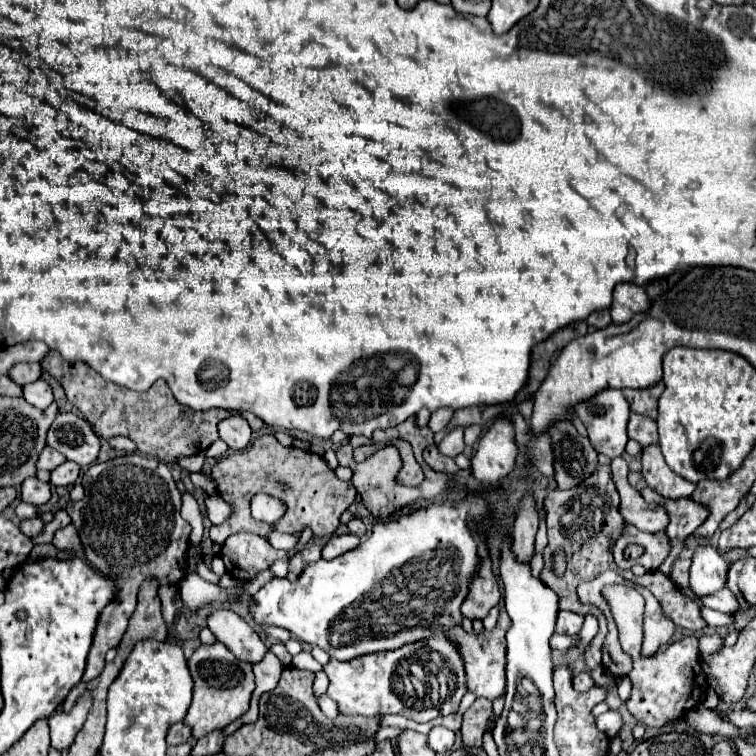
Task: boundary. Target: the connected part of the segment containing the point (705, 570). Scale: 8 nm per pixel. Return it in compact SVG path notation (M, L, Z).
M704 545L694 551L690 567L690 589L700 599L704 595L716 593L724 587L728 573L728 563L722 559L720 551Z

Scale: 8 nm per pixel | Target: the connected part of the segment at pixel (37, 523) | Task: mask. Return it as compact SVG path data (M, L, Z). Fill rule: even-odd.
M40 517L22 521L22 523L20 523L20 529L22 529L24 535L28 535L28 537L36 537L36 535L42 533L42 529L44 529L44 521L42 521Z

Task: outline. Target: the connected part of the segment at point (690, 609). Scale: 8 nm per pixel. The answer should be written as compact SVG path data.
M648 571L642 577L636 577L636 583L642 587L648 587L656 599L660 601L664 613L678 625L690 631L698 631L706 627L704 619L700 617L700 603L688 595L678 591L670 577L662 575L660 571Z

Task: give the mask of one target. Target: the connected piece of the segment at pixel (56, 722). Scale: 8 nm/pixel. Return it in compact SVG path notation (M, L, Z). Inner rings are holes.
M84 691L78 699L80 701L76 701L76 705L70 713L56 711L52 717L48 717L50 733L52 733L52 747L58 749L58 751L68 751L70 749L76 733L82 729L82 725L86 721L90 705L84 699L92 699L92 693Z

